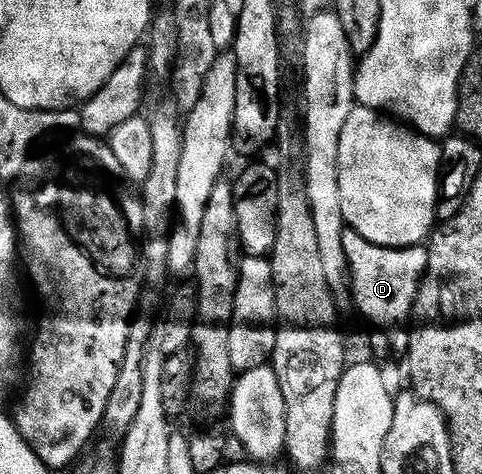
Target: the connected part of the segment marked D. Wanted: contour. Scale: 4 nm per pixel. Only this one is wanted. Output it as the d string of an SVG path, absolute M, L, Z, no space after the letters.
M345 229L342 232L342 248L348 261L350 298L377 327L391 328L409 321L412 301L420 287L420 278L428 263L428 251L423 245L379 246L366 240L358 231Z

